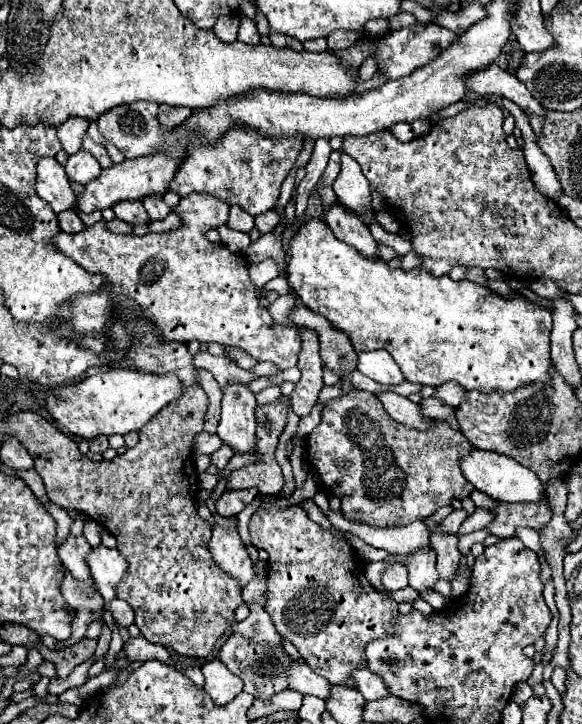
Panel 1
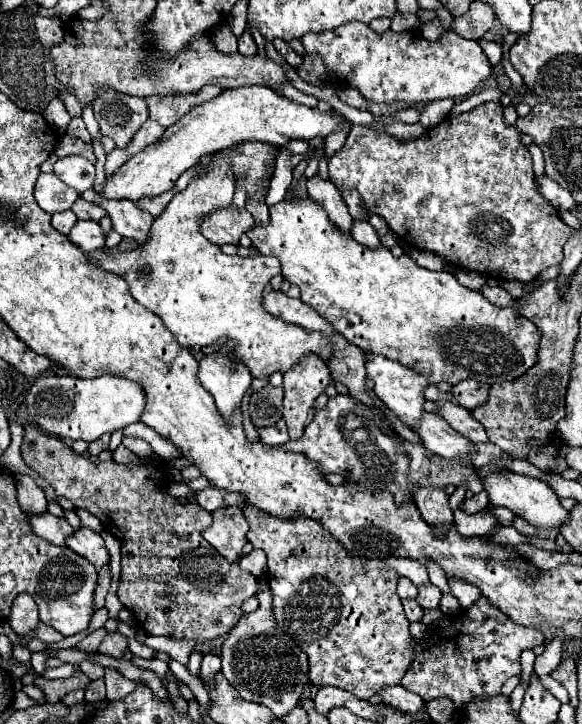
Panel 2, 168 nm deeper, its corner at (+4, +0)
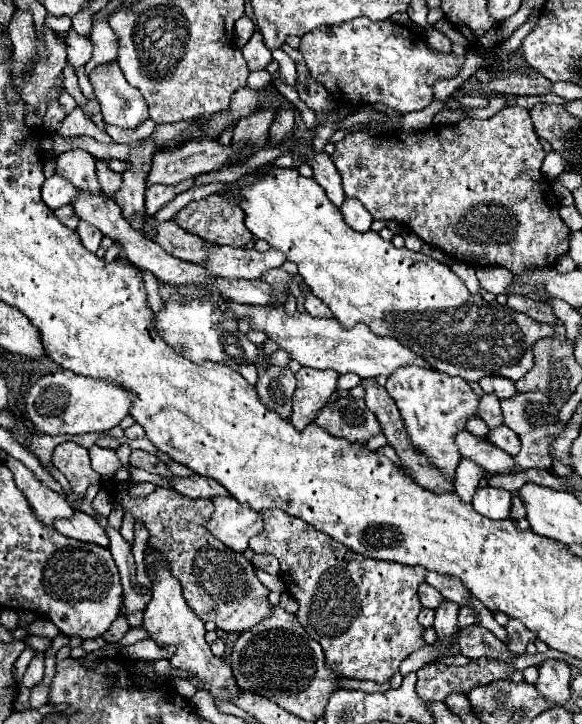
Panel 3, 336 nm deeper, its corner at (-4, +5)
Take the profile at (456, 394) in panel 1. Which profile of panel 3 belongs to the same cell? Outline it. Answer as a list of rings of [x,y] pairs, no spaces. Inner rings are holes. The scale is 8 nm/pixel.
[[[486,376],[486,378],[482,378],[478,384],[480,384],[480,388],[484,390],[484,394],[494,394],[494,396],[498,396],[500,400],[502,400],[502,398],[510,398],[510,396],[516,394],[514,382],[508,380],[508,378]]]

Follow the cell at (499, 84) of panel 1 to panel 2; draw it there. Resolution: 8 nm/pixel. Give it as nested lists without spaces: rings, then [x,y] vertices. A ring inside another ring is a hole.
[[[360,21],[340,25],[324,33],[306,33],[302,39],[306,55],[322,57],[326,69],[360,91],[372,103],[396,105],[398,101],[416,105],[436,99],[458,99],[472,95],[490,75],[492,67],[476,41],[468,41],[454,31],[444,33],[436,43],[426,41],[420,33],[384,33],[372,31]]]

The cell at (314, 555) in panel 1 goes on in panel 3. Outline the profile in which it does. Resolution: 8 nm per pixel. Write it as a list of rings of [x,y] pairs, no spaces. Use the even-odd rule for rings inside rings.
[[[262,510],[264,532],[250,540],[254,552],[268,552],[280,560],[280,578],[286,584],[288,594],[298,602],[296,618],[302,628],[320,642],[326,664],[338,674],[356,680],[372,680],[378,684],[390,682],[398,672],[402,660],[420,650],[426,642],[422,638],[424,628],[418,624],[416,616],[422,604],[416,596],[418,584],[424,582],[428,570],[422,566],[404,566],[398,562],[382,562],[348,552],[340,542],[330,536],[316,532],[308,522],[294,518],[282,510]]]

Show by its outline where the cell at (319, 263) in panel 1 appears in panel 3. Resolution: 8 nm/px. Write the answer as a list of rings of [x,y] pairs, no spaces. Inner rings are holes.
[[[276,168],[262,172],[256,184],[232,190],[242,196],[240,208],[246,214],[246,228],[272,248],[282,250],[286,258],[298,264],[298,272],[316,298],[320,298],[334,314],[334,318],[350,328],[358,322],[366,324],[376,336],[392,336],[412,352],[422,356],[430,368],[460,376],[468,382],[478,382],[484,376],[504,376],[520,380],[532,366],[532,346],[536,340],[550,336],[552,326],[540,324],[526,314],[520,314],[496,300],[486,302],[480,294],[470,294],[464,282],[442,262],[406,248],[394,248],[392,242],[382,240],[376,232],[356,232],[346,222],[340,210],[328,202],[326,192],[314,178],[304,178],[296,168]]]

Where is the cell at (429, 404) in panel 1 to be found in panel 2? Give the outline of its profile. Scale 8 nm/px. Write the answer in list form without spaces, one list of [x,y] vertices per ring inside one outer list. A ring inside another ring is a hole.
[[[436,401],[438,409],[440,409],[440,415],[450,423],[452,429],[456,429],[458,433],[466,435],[472,443],[484,443],[488,441],[488,435],[482,427],[482,423],[478,423],[468,409],[460,407],[460,405],[454,405],[450,401]]]

